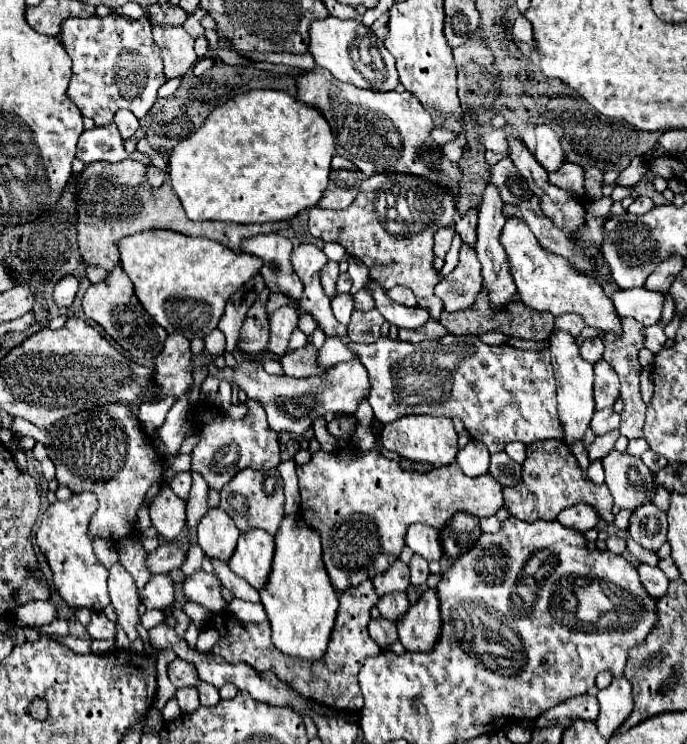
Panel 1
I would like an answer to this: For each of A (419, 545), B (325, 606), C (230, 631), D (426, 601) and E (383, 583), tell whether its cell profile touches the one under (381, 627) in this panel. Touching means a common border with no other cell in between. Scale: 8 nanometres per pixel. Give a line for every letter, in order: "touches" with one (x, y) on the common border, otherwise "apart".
A: apart
B: apart
C: touches (372, 638)
D: touches (397, 631)
E: apart

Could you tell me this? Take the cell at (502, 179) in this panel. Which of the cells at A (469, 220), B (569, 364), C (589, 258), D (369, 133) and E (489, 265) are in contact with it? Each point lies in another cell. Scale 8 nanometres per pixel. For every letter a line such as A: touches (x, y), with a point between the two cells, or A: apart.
A: apart
B: apart
C: touches (519, 202)
D: apart
E: touches (498, 191)

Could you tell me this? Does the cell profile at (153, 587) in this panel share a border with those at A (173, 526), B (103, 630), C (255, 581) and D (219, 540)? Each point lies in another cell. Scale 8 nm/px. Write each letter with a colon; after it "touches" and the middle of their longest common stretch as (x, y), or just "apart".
A: apart
B: apart
C: apart
D: apart

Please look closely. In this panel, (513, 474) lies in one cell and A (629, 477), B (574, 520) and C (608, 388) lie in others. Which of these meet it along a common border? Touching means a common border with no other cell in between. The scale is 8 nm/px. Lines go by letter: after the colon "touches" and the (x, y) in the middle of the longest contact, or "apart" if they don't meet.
A: apart
B: apart
C: apart

